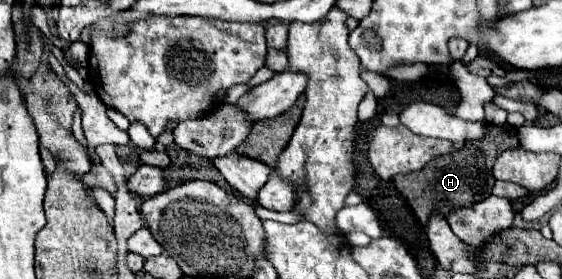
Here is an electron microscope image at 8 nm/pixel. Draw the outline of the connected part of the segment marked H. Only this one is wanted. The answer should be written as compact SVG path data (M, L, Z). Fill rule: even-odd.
M494 126L482 140L470 140L464 144L462 150L438 156L440 160L430 160L420 172L416 174L406 174L406 176L396 176L394 186L396 190L408 200L412 210L416 212L418 220L426 226L426 222L434 216L440 214L442 218L448 218L450 212L458 208L466 208L470 204L476 204L484 200L486 196L492 194L494 186L494 176L492 176L492 166L500 152L516 148L518 146L518 136L514 134L512 126Z

